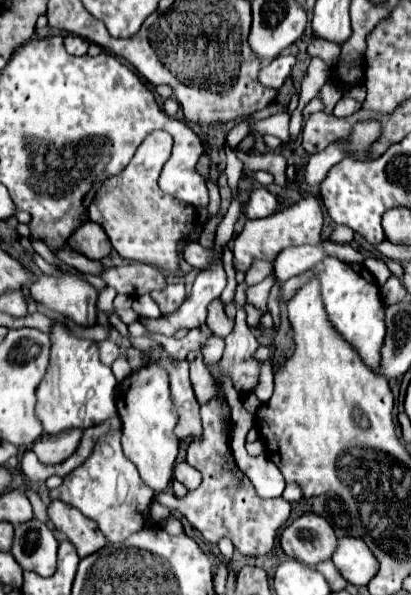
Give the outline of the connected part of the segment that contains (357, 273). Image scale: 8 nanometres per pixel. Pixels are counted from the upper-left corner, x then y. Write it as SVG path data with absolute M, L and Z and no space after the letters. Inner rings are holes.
M325 256L319 264L315 264L307 272L281 284L277 300L289 302L297 294L297 290L301 290L311 278L317 278L319 286L321 286L321 298L325 304L325 312L327 312L331 326L359 352L363 364L373 370L373 366L377 366L379 348L385 338L385 322L383 322L385 312L383 312L381 296L377 292L379 286L375 282L373 274L361 264L357 264L357 268L363 268L363 274L361 274L361 270L353 270L353 268L355 268L355 264L347 264L347 262L341 262L339 258Z

